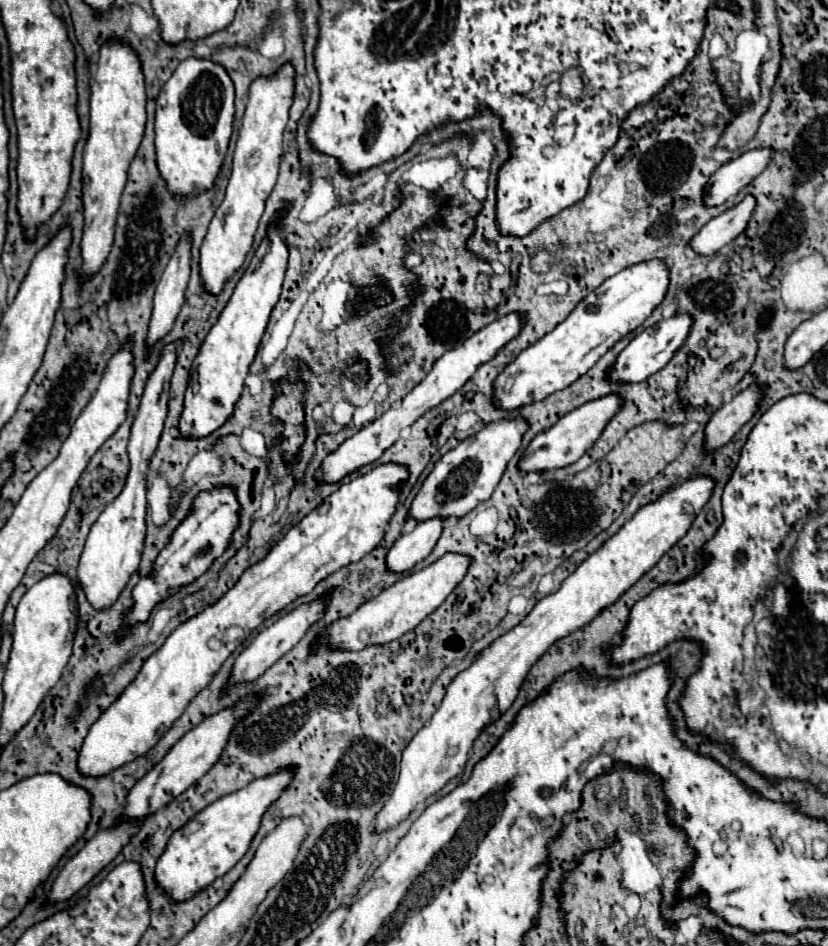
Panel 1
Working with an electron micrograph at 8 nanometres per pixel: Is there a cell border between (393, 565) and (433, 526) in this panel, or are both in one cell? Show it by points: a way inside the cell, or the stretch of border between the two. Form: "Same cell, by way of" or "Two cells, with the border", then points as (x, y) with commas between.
Same cell, by way of (407, 555)

